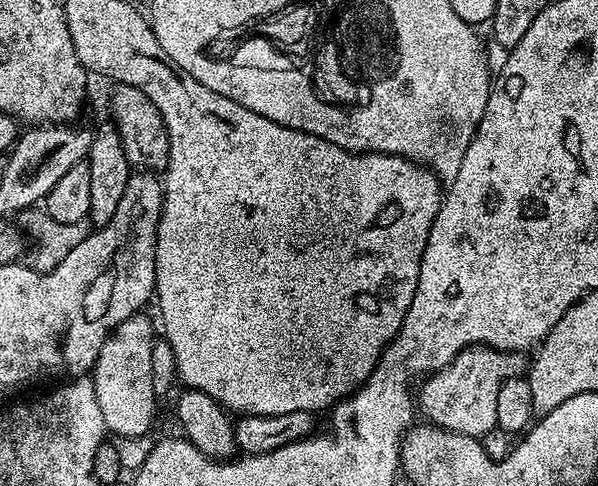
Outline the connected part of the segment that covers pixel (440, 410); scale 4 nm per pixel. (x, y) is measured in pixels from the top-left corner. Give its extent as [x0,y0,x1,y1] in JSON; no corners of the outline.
[418,346,526,438]

